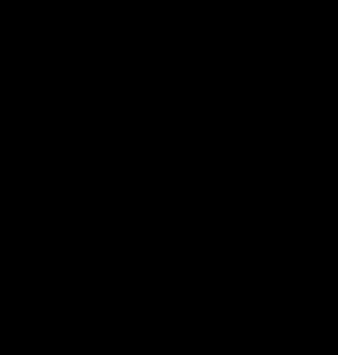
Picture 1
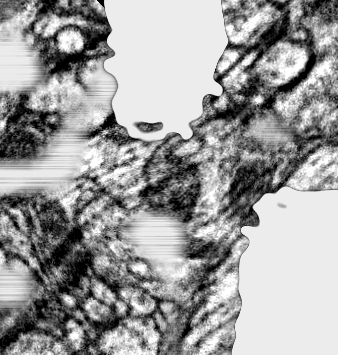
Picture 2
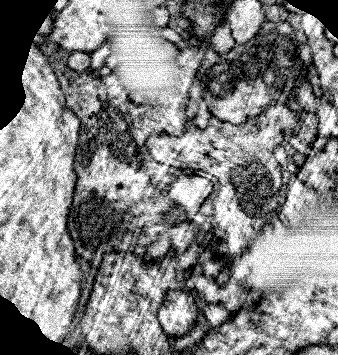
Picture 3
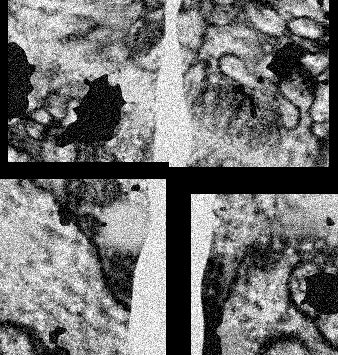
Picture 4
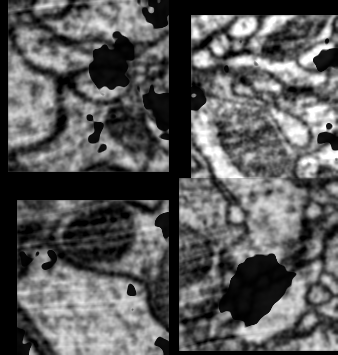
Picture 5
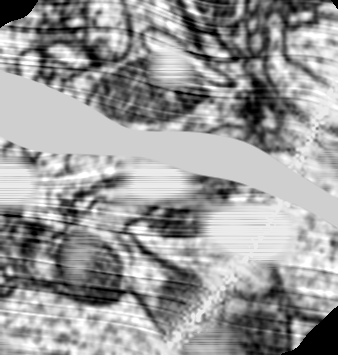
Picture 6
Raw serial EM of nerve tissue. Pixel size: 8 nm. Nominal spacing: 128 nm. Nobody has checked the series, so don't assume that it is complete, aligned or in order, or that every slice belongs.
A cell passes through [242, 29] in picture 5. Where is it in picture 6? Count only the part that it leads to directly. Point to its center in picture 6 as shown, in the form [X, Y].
[256, 44]

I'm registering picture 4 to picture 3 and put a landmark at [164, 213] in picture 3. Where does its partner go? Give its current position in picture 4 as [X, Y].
[257, 239]

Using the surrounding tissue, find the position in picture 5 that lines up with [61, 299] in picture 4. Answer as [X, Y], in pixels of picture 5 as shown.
[63, 299]

